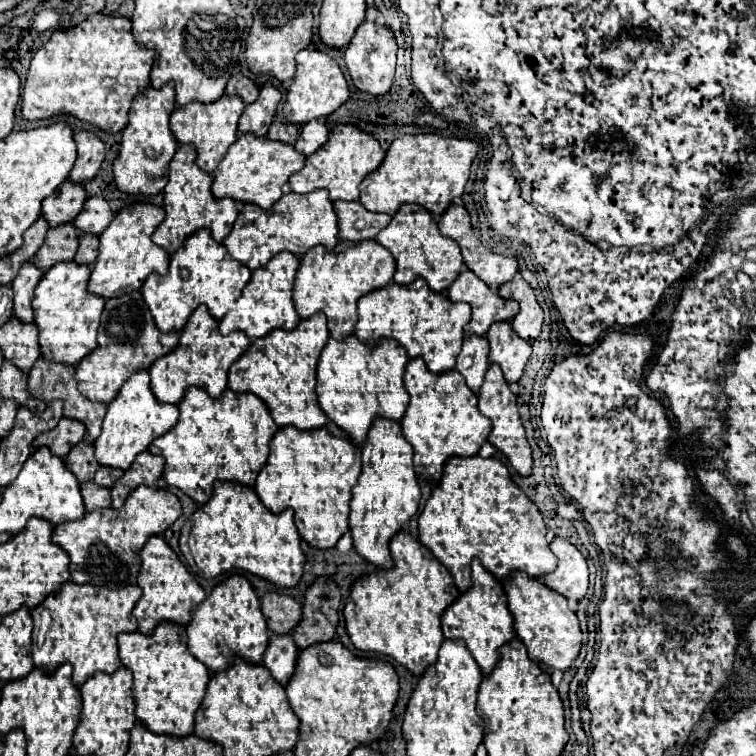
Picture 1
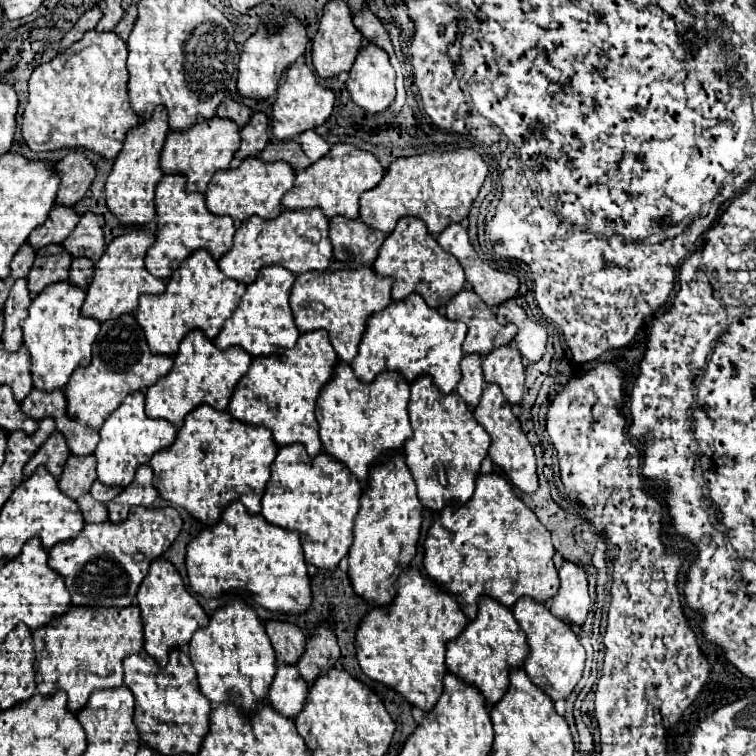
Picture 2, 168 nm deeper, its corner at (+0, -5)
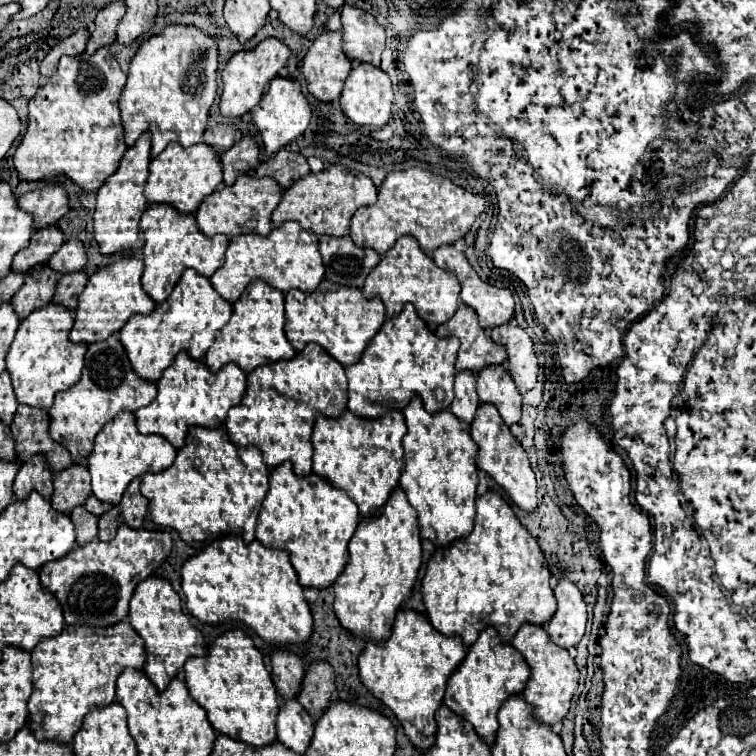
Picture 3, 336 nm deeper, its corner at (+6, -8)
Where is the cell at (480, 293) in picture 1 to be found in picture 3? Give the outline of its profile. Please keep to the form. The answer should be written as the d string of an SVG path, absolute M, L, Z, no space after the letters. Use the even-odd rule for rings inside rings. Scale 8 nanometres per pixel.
M460 304L456 314L436 328L440 338L454 334L460 340L460 350L456 358L458 370L480 372L484 364L500 364L506 360L506 348L496 344L476 320L476 312L466 304Z

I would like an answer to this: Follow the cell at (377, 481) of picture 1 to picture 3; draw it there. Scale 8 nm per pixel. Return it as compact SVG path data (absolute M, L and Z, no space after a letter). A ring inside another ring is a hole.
M400 486L394 488L380 514L364 516L348 544L348 564L334 582L334 612L340 624L364 640L386 640L398 608L410 596L422 564L420 528L414 506Z

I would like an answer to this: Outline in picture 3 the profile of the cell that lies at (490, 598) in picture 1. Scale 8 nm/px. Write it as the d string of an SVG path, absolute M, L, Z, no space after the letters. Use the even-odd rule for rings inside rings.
M488 626L486 630L480 632L478 640L472 646L468 646L466 658L448 678L444 704L450 710L454 710L456 714L460 714L464 720L470 720L474 730L488 744L492 744L494 734L498 730L496 714L508 696L508 690L512 694L520 694L524 690L524 684L528 682L528 672L530 672L530 668L528 668L524 656L510 642L502 642L502 638L494 626Z

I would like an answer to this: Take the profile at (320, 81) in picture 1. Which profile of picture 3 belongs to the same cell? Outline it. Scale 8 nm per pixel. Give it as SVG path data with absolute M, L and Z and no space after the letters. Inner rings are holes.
M276 76L268 90L264 92L260 104L252 110L252 122L258 126L262 142L264 142L264 150L268 156L276 154L282 146L290 144L292 140L296 140L310 124L312 118L312 106L308 102L308 98L302 94L300 82L292 80L292 78L282 78Z

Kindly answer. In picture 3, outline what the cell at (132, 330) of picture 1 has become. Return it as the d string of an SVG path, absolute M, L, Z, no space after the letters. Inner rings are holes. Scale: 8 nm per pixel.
M110 334L110 338L88 346L86 364L84 364L80 382L56 394L54 404L48 410L50 436L52 440L64 444L70 450L70 454L74 456L74 462L80 462L92 452L94 436L108 420L112 420L122 410L136 412L136 408L148 406L152 398L156 398L156 384L136 376L126 356L126 350L120 344L118 334Z

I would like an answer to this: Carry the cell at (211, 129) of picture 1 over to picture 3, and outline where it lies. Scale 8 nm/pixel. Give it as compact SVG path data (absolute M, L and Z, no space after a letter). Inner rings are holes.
M168 144L160 156L156 156L150 164L150 176L146 180L144 196L148 202L168 202L174 204L184 214L192 214L198 210L204 196L218 190L222 184L222 160L220 152L210 144L194 144L184 148L180 144Z

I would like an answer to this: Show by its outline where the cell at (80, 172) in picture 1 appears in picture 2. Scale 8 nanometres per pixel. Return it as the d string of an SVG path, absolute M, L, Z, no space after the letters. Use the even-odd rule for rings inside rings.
M70 151L62 161L56 163L56 175L60 177L60 189L56 195L56 205L72 207L88 191L96 169L86 159L82 151Z

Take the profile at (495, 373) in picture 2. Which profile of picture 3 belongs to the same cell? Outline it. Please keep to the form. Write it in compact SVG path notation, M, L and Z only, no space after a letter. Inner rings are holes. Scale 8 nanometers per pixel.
M506 364L484 366L478 372L478 396L480 396L480 402L494 404L508 426L520 420L522 396Z

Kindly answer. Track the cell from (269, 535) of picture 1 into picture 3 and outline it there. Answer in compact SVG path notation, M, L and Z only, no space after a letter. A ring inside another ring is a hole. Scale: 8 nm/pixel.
M222 536L204 546L182 566L182 592L186 594L188 612L208 624L240 620L248 624L260 638L278 646L300 644L312 634L310 604L304 600L302 586L290 564L290 554L286 550L268 548L258 540L246 544L242 536Z

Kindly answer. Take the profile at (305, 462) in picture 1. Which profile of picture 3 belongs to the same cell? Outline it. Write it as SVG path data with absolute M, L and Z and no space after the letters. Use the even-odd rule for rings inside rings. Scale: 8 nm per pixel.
M282 462L270 470L270 488L258 514L256 538L264 546L290 552L290 562L302 586L328 588L348 562L346 548L358 522L360 510L348 492L314 472L298 476L290 462Z

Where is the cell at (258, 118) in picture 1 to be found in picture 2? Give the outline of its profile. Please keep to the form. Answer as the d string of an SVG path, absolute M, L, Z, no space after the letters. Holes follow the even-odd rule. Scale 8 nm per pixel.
M254 113L250 123L240 129L240 149L236 153L236 159L244 161L248 157L258 157L258 153L262 153L262 149L266 149L268 145L268 119L264 113Z

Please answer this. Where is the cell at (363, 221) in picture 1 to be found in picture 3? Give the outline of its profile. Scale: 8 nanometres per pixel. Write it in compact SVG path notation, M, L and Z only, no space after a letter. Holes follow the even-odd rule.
M320 236L320 254L328 280L358 288L362 288L364 278L380 260L376 250L356 246L350 236Z

